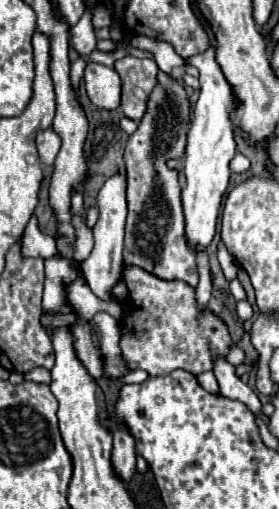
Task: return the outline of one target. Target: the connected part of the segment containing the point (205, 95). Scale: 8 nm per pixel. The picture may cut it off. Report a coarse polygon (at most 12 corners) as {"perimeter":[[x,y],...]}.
{"perimeter":[[215,47],[185,61],[201,93],[183,159],[185,239],[215,237],[235,155]]}

